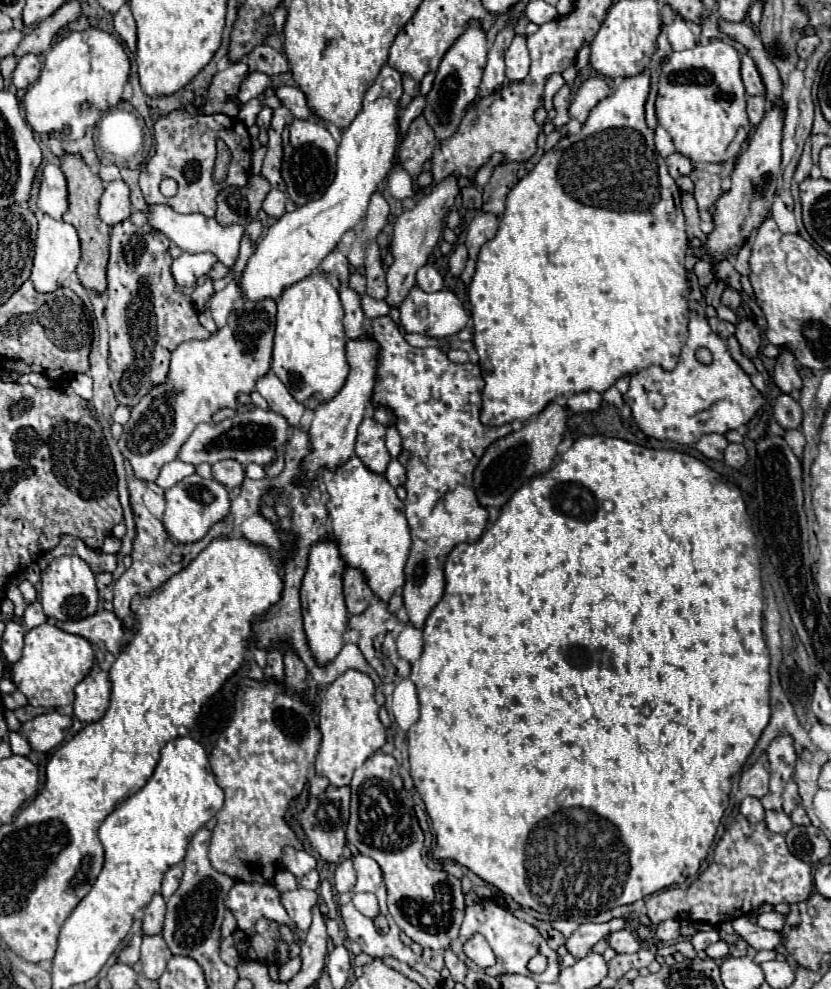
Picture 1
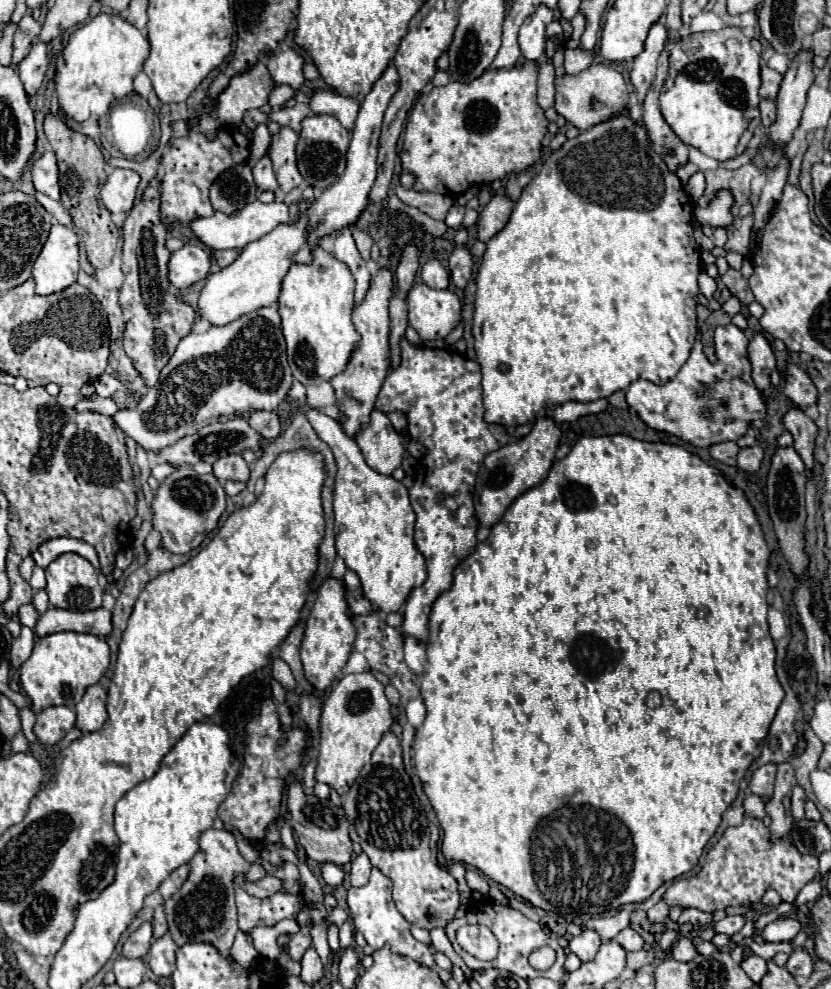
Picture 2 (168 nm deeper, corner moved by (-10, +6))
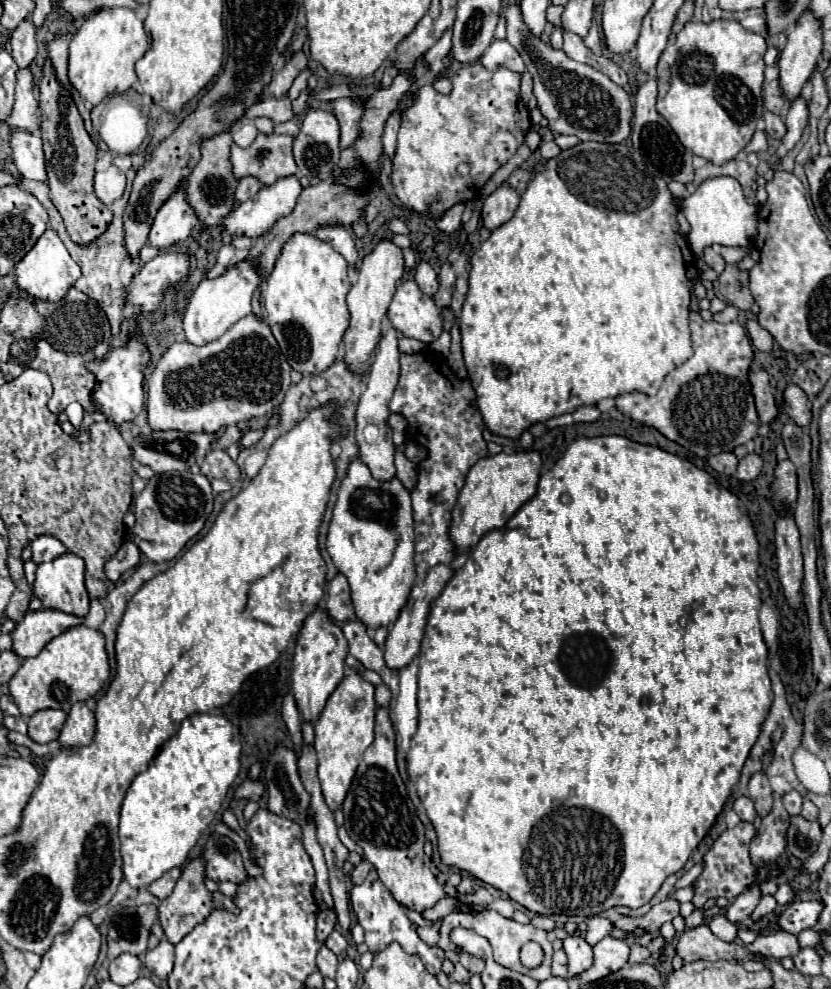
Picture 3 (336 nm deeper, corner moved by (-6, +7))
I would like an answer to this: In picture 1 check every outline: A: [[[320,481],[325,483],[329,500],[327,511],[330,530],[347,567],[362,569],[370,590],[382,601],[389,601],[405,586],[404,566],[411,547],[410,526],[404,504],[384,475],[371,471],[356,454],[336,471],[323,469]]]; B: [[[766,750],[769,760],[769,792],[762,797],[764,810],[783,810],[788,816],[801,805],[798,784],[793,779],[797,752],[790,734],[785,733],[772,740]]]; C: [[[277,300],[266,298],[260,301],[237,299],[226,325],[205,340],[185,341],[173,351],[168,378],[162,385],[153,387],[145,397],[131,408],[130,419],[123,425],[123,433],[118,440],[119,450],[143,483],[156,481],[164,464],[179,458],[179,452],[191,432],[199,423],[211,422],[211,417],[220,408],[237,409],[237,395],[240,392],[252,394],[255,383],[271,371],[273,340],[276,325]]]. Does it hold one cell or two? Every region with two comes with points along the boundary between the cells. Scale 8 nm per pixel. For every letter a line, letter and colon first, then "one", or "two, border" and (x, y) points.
A: one
B: two, border (792, 777), (784, 785), (781, 795), (783, 809)
C: one

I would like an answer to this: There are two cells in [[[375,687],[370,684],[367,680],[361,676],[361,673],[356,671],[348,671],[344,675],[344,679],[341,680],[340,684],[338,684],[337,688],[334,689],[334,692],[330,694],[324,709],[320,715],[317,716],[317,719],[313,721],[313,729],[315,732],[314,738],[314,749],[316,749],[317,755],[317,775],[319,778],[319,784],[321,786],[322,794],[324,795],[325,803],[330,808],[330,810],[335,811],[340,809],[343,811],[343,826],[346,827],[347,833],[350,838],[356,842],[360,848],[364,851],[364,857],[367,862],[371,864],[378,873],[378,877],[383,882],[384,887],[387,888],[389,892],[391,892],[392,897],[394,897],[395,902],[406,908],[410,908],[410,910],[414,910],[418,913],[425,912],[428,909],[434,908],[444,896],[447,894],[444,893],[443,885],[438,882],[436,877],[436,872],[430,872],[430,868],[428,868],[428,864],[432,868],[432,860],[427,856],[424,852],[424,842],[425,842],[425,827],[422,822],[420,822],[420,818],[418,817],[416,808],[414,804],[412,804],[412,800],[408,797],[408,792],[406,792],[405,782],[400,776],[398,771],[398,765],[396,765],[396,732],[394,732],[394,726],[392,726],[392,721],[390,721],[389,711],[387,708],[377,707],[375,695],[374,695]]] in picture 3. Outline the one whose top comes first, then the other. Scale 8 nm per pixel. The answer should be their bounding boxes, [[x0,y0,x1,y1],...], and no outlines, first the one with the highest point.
[[313,670,377,811],[343,707,444,913]]

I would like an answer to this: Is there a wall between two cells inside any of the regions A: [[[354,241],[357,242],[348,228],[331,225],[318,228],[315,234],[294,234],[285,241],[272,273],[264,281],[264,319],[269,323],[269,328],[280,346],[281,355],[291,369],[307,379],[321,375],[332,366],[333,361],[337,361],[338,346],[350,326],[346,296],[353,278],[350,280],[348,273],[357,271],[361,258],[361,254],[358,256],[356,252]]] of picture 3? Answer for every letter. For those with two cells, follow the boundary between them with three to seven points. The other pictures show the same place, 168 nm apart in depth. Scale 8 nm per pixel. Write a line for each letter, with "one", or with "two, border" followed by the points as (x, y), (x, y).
A: two, border (315, 234), (319, 239), (329, 243), (347, 261), (348, 267), (351, 270)

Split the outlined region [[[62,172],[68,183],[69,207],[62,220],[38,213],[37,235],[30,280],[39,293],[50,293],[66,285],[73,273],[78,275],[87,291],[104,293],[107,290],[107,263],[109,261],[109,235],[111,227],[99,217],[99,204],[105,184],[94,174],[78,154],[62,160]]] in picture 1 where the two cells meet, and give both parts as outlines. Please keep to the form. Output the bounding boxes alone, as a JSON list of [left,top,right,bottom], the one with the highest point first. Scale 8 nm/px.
[[62,154,111,293],[30,213,81,293]]

